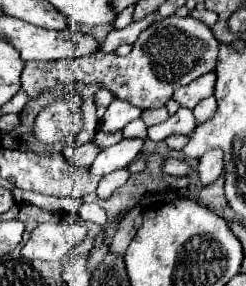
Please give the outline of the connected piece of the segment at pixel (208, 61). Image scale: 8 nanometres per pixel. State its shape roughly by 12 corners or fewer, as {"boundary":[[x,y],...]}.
{"boundary":[[156,18],[128,56],[28,62],[22,90],[98,84],[138,108],[216,66],[200,20]]}

